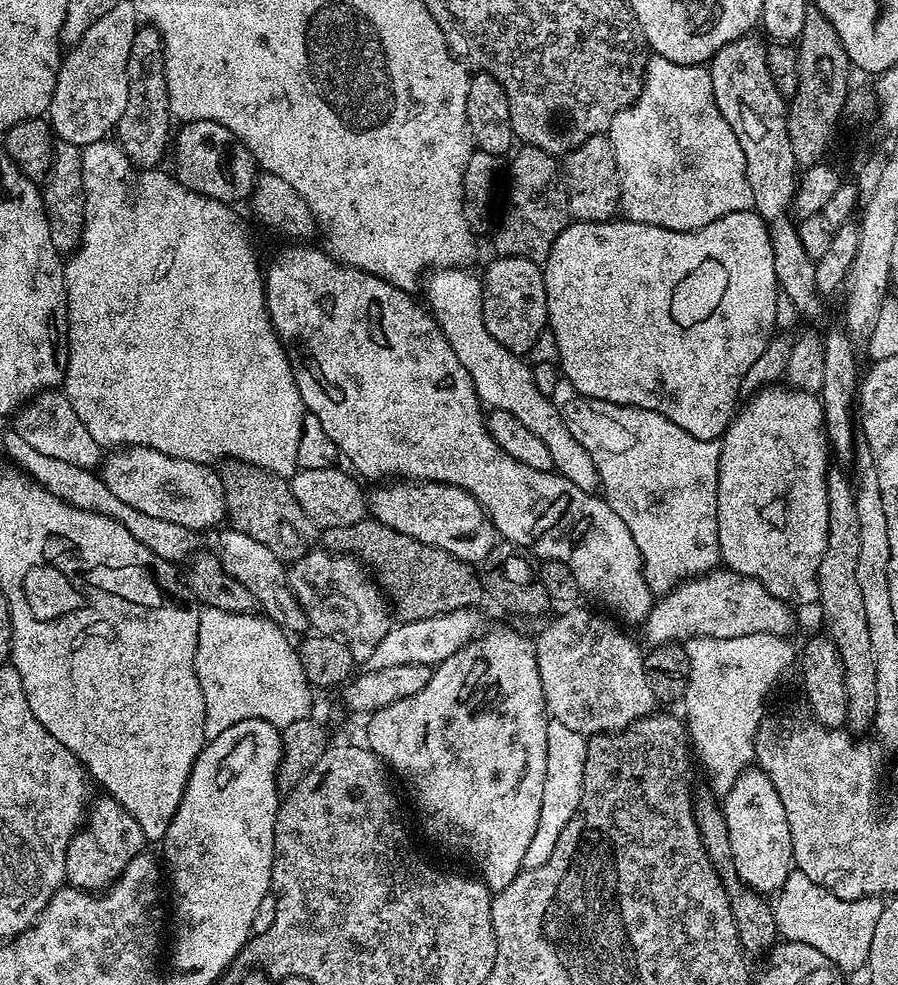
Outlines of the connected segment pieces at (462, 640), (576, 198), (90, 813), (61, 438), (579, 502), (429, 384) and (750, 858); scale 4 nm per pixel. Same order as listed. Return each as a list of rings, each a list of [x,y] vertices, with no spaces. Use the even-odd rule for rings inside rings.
[[[459,608],[453,612],[440,614],[434,618],[405,620],[389,627],[388,633],[377,644],[371,645],[368,656],[367,671],[377,672],[394,666],[406,666],[411,669],[415,664],[441,664],[450,654],[466,647],[477,636],[481,635],[479,611],[470,608]]]
[[[601,134],[594,138],[586,138],[582,146],[578,146],[562,160],[564,189],[568,195],[568,215],[573,221],[586,224],[600,224],[611,220],[622,208],[620,179],[616,169],[614,146],[607,135]]]
[[[101,796],[101,800],[91,801],[82,827],[73,832],[72,839],[68,841],[64,871],[67,881],[73,887],[83,888],[85,892],[93,894],[99,893],[109,883],[110,878],[119,876],[126,862],[145,851],[149,843],[148,835],[142,830],[134,814],[126,811],[111,796]]]
[[[60,390],[53,391],[49,396],[52,396],[49,400],[36,398],[25,403],[22,411],[15,417],[15,432],[26,442],[30,442],[30,446],[34,446],[38,454],[46,454],[46,458],[59,458],[61,462],[70,462],[70,466],[79,468],[99,469],[102,463],[101,446],[94,442],[94,438],[90,438],[90,430],[82,426],[80,413],[72,407],[71,399]]]
[[[587,489],[574,492],[574,506],[570,504],[570,508],[566,510],[560,528],[552,536],[544,538],[540,560],[556,560],[566,564],[583,595],[587,590],[600,594],[604,600],[618,608],[616,616],[621,621],[641,625],[652,608],[654,597],[644,578],[641,558],[636,558],[638,546],[635,545],[626,522],[615,512],[612,514],[612,520],[608,520],[608,516],[600,516],[600,520],[584,520],[584,524],[580,524],[580,520],[572,520],[572,508],[588,508],[588,500],[592,500],[595,495]]]
[[[308,246],[296,247],[300,248],[288,248],[285,252],[278,253],[269,264],[267,261],[264,272],[264,297],[268,302],[268,317],[274,326],[276,337],[280,339],[281,344],[290,346],[292,377],[298,386],[298,394],[305,409],[321,423],[322,430],[336,444],[339,455],[343,459],[345,456],[368,480],[379,481],[388,477],[419,482],[424,476],[448,476],[448,456],[452,456],[452,448],[464,448],[464,444],[472,448],[472,444],[476,444],[476,440],[480,440],[480,436],[484,436],[488,430],[486,416],[482,411],[481,400],[476,396],[474,382],[466,366],[462,366],[454,350],[450,350],[450,342],[446,342],[440,323],[432,317],[423,303],[415,304],[409,293],[395,288],[393,284],[387,284],[385,280],[371,276],[368,272],[349,268],[347,264],[332,259],[327,251],[320,249],[319,252],[316,248],[304,248]]]
[[[748,766],[737,777],[734,786],[722,798],[726,830],[730,834],[732,864],[740,875],[740,881],[757,894],[764,892],[779,893],[784,887],[789,872],[793,871],[792,835],[790,822],[786,822],[786,810],[782,810],[782,798],[778,798],[778,790],[774,790],[774,782],[759,766]]]

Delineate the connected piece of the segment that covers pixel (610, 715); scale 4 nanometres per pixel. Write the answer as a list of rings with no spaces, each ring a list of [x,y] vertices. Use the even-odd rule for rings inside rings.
[[[569,607],[569,612],[562,613],[553,624],[546,625],[540,637],[534,640],[547,715],[569,730],[578,730],[578,734],[589,738],[600,733],[623,733],[644,716],[650,716],[658,704],[650,690],[650,682],[646,682],[645,653],[640,652],[626,633],[619,632],[602,617],[574,607]]]

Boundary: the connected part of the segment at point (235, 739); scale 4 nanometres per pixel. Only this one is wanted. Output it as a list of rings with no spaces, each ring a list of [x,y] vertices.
[[[259,721],[260,736],[252,732],[252,728],[253,725],[248,722],[235,724],[218,734],[218,738],[205,743],[190,770],[182,802],[178,802],[178,810],[162,841],[166,876],[172,879],[172,892],[176,895],[174,914],[190,914],[190,920],[253,923],[262,898],[270,895],[274,822],[282,799],[276,774],[280,770],[284,747],[280,741],[281,729],[275,724]]]

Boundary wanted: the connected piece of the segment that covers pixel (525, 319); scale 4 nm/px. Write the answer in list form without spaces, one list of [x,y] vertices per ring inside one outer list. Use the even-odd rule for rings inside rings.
[[[496,256],[482,272],[484,286],[484,321],[486,330],[508,351],[528,354],[535,340],[546,330],[546,282],[541,265],[517,256]]]

